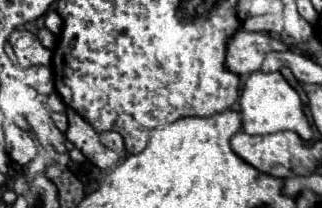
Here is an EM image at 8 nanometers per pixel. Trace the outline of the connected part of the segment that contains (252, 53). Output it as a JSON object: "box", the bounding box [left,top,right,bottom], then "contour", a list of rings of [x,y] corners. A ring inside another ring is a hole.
{"box":[227,30,289,76],"contour":[[[239,30],[227,42],[227,68],[239,76],[253,74],[261,68],[265,56],[273,50],[285,52],[289,50],[289,44],[267,34],[259,34],[259,32],[253,34],[253,32]]]}

